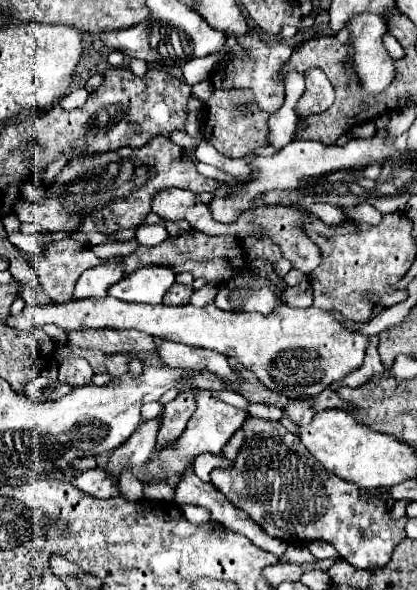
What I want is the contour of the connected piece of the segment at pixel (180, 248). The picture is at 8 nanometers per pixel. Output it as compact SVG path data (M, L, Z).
M191 229L191 231L187 231L179 237L169 237L167 241L163 241L155 247L141 245L135 253L125 257L125 275L133 273L133 269L139 269L139 267L145 267L145 265L169 265L169 267L175 269L175 273L189 271L195 279L201 277L207 283L217 285L221 281L227 281L227 279L235 277L235 271L245 269L247 261L243 257L243 251L241 251L235 237L229 237L229 235L211 237L211 235L205 235L201 231Z

